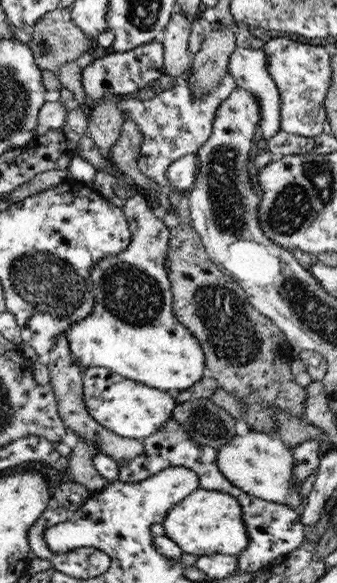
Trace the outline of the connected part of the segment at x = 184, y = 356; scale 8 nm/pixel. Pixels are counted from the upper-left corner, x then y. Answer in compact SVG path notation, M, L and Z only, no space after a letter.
M131 182L123 187L128 189L128 197L122 212L128 221L132 239L128 249L120 251L118 255L110 255L107 259L100 259L92 267L90 277L95 293L94 309L89 316L72 323L64 335L79 365L86 368L105 367L118 375L166 392L171 389L176 392L186 391L204 375L204 350L190 330L178 321L173 310L171 282L165 264L168 259L169 229L164 225L161 215L147 205L144 192L135 188Z

